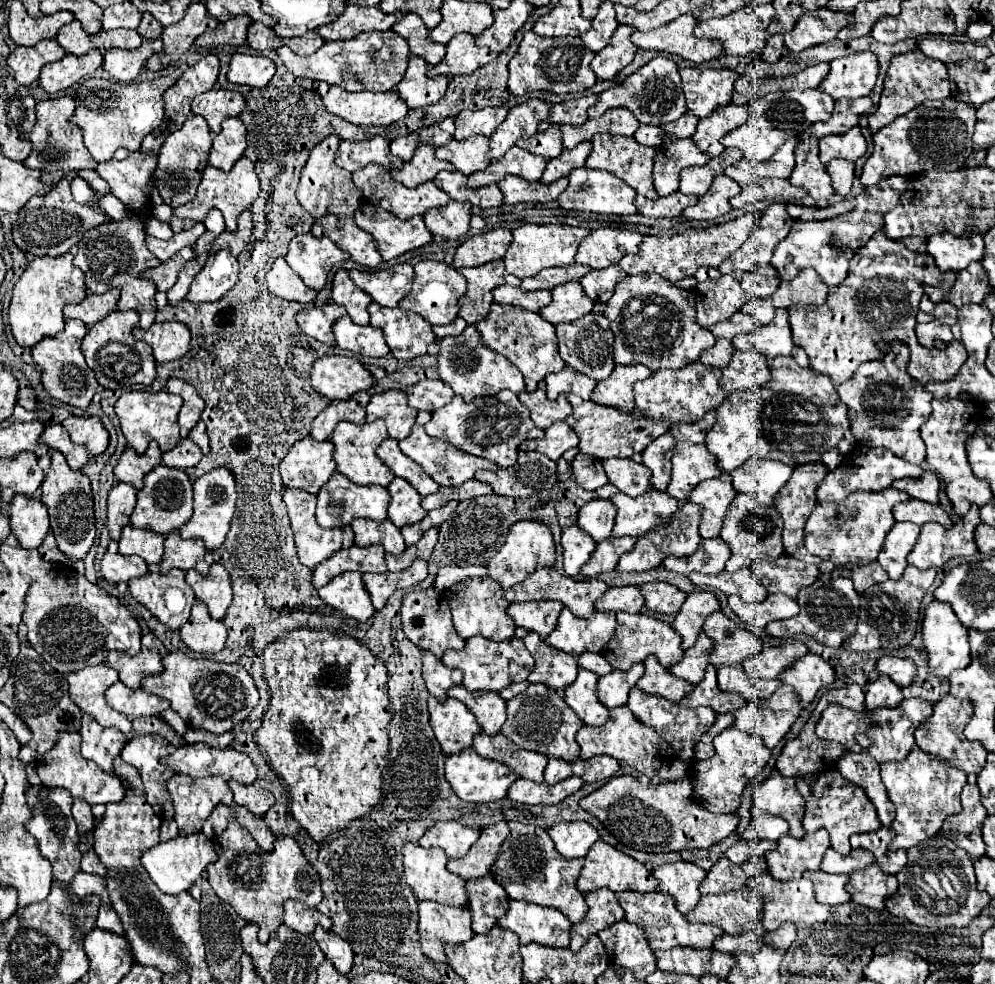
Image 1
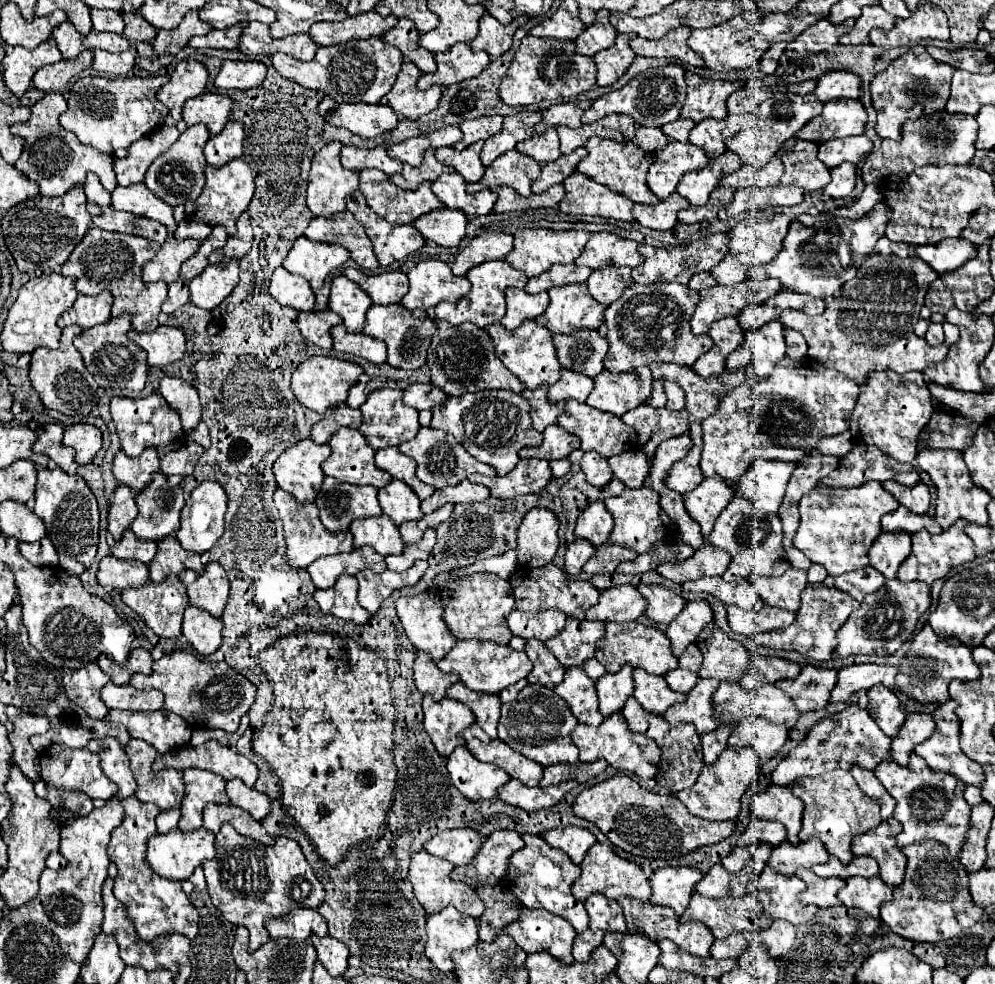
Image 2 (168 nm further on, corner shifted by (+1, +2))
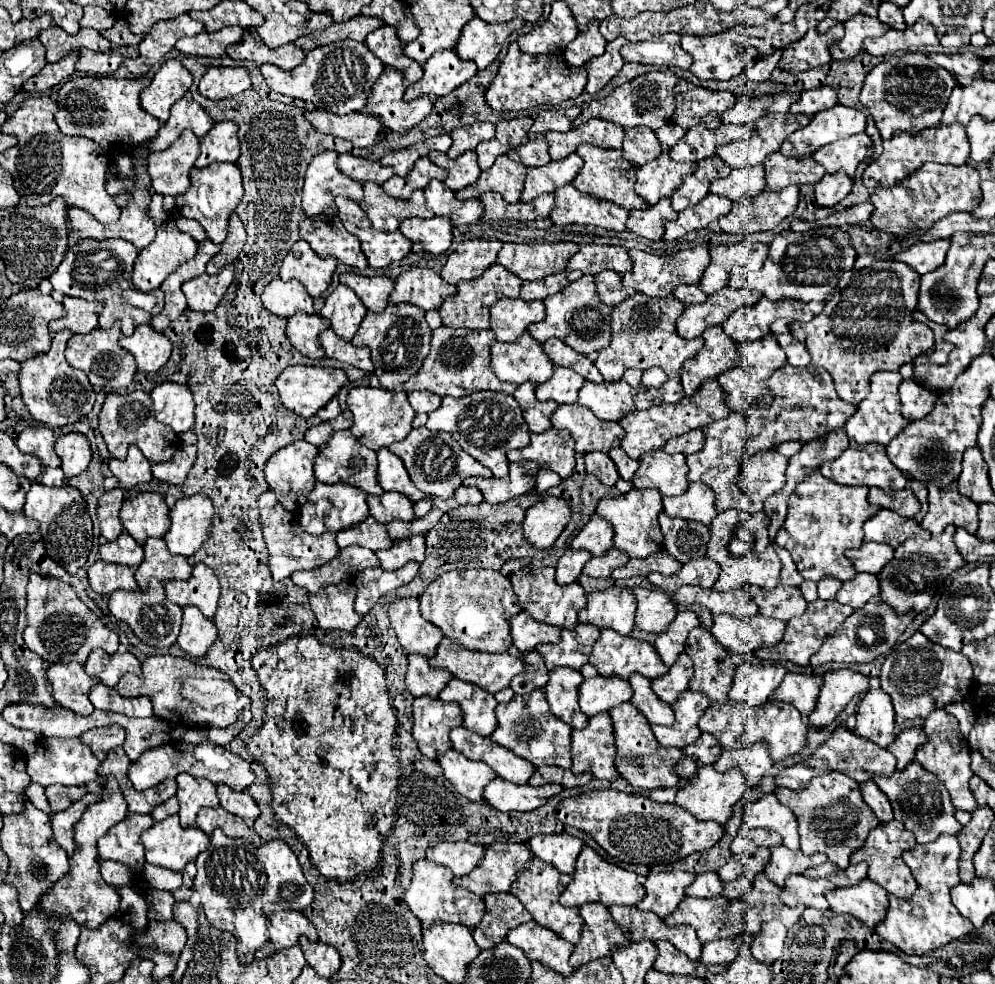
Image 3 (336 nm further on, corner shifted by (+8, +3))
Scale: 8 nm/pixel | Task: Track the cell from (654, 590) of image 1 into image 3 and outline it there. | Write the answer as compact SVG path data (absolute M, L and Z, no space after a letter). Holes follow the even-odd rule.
M634 588L632 594L636 596L638 610L636 610L636 626L646 632L660 634L676 616L676 604L672 598L662 590L648 590L648 588Z

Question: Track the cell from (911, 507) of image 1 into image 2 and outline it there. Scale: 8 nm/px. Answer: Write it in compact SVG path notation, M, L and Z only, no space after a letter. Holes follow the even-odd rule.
M903 505L897 511L883 515L881 517L881 527L883 527L883 531L891 531L891 533L895 533L895 531L907 531L909 535L913 535L913 533L917 533L921 529L927 529L931 533L943 531L935 523L935 519L929 517L927 513L925 515L917 515L917 513L911 513L909 509L905 509Z

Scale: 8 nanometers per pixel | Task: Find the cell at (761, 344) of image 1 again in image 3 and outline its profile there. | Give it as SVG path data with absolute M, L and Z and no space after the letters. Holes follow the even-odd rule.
M764 336L756 342L750 342L750 344L738 344L738 360L736 360L736 368L732 370L726 370L718 376L718 382L722 384L722 388L726 390L728 398L728 406L732 410L746 410L746 406L752 406L756 402L758 396L768 396L772 394L766 386L764 386L764 380L780 366L786 364L786 354L784 350L780 348L776 336Z

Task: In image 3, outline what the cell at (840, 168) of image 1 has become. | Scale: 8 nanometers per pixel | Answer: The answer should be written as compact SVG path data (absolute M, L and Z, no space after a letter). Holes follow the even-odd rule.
M842 170L836 174L826 174L820 184L814 186L818 206L836 206L852 190L852 184L852 178Z

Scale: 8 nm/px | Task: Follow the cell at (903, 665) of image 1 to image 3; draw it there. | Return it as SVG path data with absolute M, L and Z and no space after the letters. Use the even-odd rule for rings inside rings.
M852 670L826 672L816 708L808 716L810 724L814 726L830 724L854 696L860 696L864 690L868 690L868 684L870 684L870 676Z

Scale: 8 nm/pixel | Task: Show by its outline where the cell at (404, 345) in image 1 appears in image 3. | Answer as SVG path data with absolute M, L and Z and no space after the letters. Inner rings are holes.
M388 304L384 312L366 312L358 332L352 338L354 346L368 346L372 350L374 374L384 390L398 390L422 366L430 350L430 326L424 320L424 310L412 304Z

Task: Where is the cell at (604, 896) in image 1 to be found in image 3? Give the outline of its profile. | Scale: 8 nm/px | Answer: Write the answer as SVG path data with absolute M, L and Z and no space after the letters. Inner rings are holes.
M588 902L580 906L580 916L584 920L584 926L580 942L574 946L574 952L570 954L570 966L578 968L590 960L604 958L610 954L610 948L614 944L618 946L630 944L630 940L616 926L614 918L610 916L604 904Z

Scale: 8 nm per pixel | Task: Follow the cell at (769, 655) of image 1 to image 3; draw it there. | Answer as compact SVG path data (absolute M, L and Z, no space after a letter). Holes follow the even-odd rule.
M744 662L736 670L728 698L736 702L746 702L748 706L760 706L768 700L772 690L780 686L784 676L786 676L784 666L772 666L772 664L756 666Z

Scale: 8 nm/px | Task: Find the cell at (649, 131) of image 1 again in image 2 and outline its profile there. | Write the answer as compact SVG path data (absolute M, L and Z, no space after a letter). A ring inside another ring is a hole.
M639 127L635 135L635 143L647 153L655 153L667 145L667 137L659 127Z

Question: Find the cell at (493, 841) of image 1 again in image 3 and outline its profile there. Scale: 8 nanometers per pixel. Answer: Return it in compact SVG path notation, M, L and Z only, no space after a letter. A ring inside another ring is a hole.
M494 842L486 846L484 860L466 876L454 876L452 884L468 888L470 892L484 896L496 892L508 892L516 874L530 862L534 854L526 844Z

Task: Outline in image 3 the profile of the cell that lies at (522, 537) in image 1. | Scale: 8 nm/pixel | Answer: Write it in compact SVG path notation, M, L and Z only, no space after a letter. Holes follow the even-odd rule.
M542 498L530 510L526 510L522 528L524 528L524 538L536 548L536 550L546 550L550 548L564 526L570 520L570 506L562 498Z

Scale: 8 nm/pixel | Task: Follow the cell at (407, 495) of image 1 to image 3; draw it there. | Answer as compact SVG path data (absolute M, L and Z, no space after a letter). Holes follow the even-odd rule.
M384 492L382 496L368 496L366 498L370 516L376 518L380 524L388 524L392 520L412 520L412 500L408 500L400 492Z

